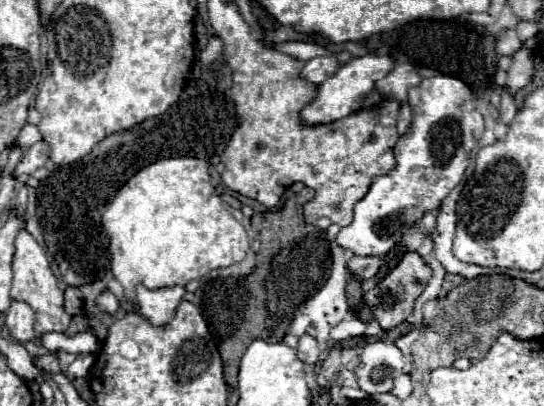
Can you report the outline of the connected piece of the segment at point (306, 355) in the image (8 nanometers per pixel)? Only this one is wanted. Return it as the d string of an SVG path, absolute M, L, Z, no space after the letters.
M302 335L302 337L298 339L298 347L296 347L296 349L298 349L298 359L300 359L300 361L310 363L310 365L314 365L314 363L318 361L320 351L318 351L318 343L316 343L314 337Z

